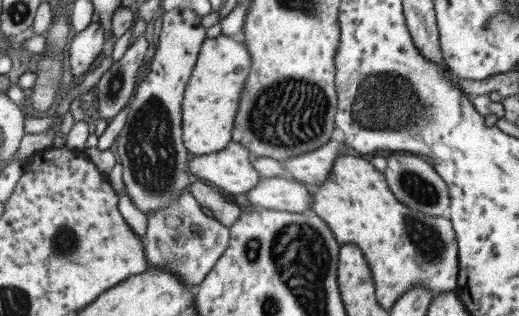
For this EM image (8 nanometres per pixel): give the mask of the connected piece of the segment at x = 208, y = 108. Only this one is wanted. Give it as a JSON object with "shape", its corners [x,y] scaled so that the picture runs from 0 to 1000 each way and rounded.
{"shape":[[[430,108],[393,127],[351,320],[351,440],[368,487],[414,484],[434,472],[447,446],[464,291],[484,231],[484,209],[484,171],[468,127]]]}

